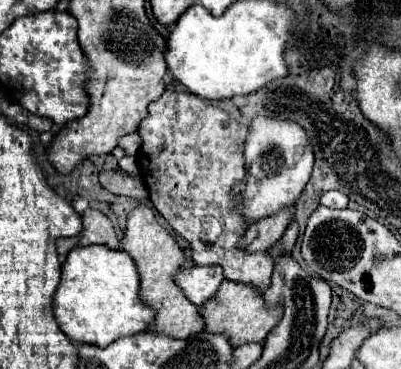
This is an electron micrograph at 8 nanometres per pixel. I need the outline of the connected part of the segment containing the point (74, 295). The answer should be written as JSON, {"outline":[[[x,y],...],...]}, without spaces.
{"outline":[[[74,247],[62,265],[54,315],[74,343],[108,347],[120,337],[146,331],[156,311],[140,299],[140,275],[132,257],[124,251],[108,251],[108,247]]]}

